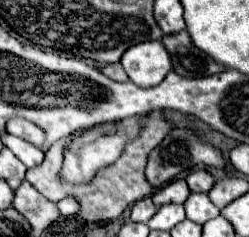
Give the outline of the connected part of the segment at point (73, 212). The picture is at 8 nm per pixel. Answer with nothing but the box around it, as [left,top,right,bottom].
[58,196,80,216]

